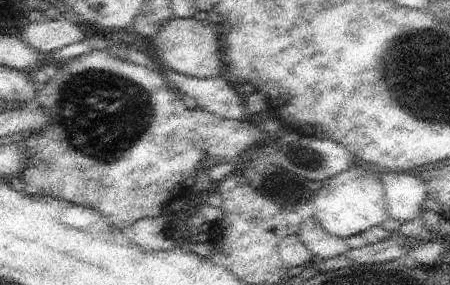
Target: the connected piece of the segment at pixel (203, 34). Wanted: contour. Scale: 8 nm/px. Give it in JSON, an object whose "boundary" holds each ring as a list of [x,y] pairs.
{"boundary":[[[193,16],[190,18],[172,17],[162,25],[154,42],[160,64],[173,71],[201,79],[224,74],[220,28],[209,22],[208,19],[199,21]]]}

